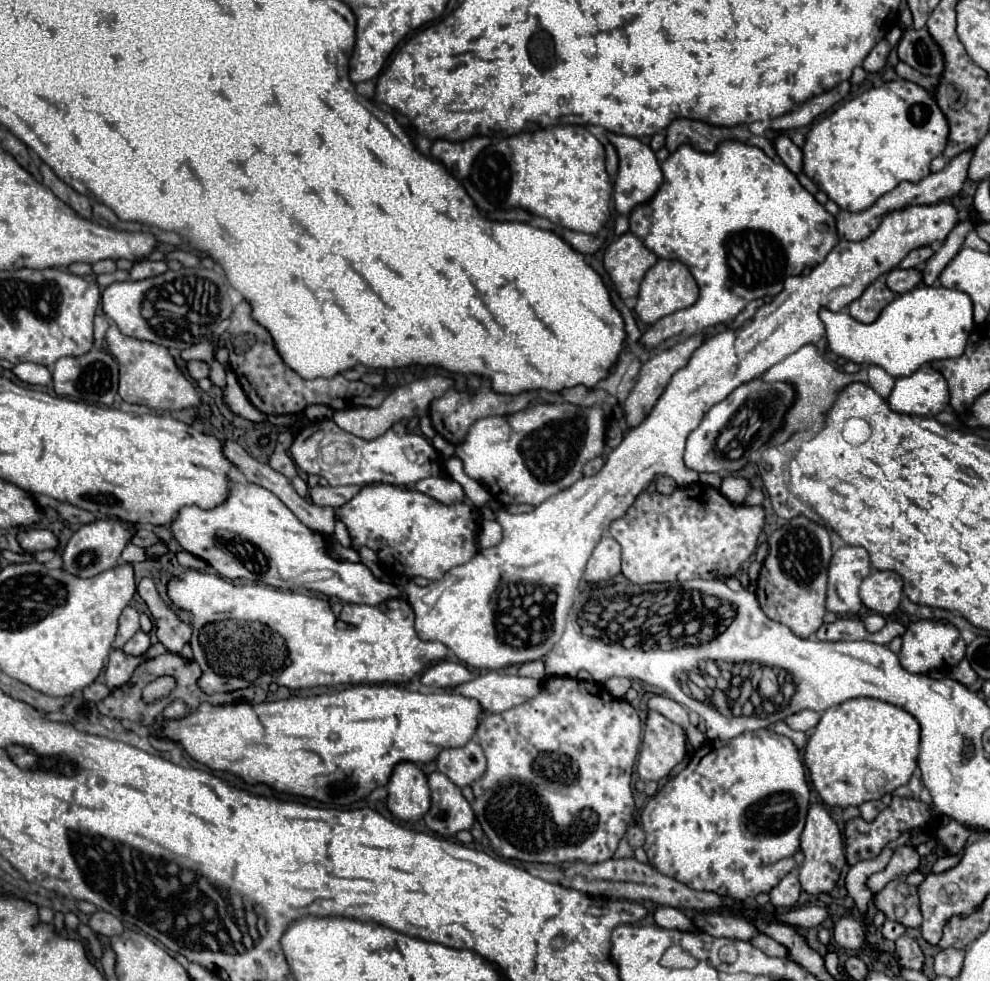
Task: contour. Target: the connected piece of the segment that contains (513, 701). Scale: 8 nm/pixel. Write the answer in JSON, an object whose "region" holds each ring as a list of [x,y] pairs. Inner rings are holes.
{"region":[[[487,672],[457,686],[457,692],[467,698],[477,698],[487,714],[495,714],[535,698],[541,692],[541,680],[507,676],[503,672]]]}

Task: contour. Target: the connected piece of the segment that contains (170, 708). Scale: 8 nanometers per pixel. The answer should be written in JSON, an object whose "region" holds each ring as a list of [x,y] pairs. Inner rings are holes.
{"region":[[[174,700],[170,703],[162,713],[164,719],[180,719],[183,716],[187,716],[187,708],[181,700]]]}

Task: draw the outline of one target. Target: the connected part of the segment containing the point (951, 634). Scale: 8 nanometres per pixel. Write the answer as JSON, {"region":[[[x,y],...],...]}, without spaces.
{"region":[[[917,620],[909,624],[903,634],[903,648],[899,652],[899,662],[907,672],[927,674],[931,670],[947,670],[957,666],[963,658],[965,658],[965,642],[953,624]]]}

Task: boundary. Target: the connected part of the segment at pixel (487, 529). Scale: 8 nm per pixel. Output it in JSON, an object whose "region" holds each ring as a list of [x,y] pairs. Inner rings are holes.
{"region":[[[483,522],[477,532],[479,548],[491,548],[501,542],[501,526],[497,522]]]}

